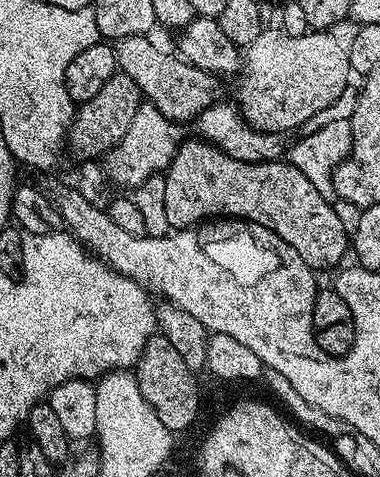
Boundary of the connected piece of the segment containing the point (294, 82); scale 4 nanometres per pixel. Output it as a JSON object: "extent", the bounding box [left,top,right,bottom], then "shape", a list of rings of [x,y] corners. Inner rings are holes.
{"extent":[234,26,353,134],"shape":[[[268,26],[258,34],[258,38],[254,38],[254,42],[247,44],[242,56],[242,67],[235,81],[237,84],[234,100],[244,121],[251,128],[277,134],[289,134],[295,128],[296,131],[303,129],[305,122],[314,118],[314,114],[326,110],[326,106],[346,90],[350,85],[348,76],[353,75],[348,61],[348,50],[343,39],[340,41],[332,35],[336,34],[328,30],[310,30],[304,36],[291,36],[279,27]]]}

